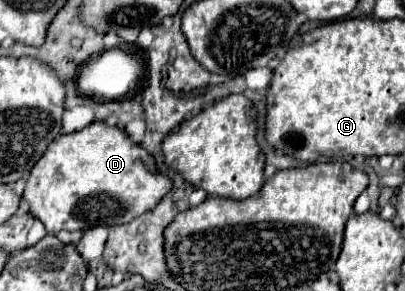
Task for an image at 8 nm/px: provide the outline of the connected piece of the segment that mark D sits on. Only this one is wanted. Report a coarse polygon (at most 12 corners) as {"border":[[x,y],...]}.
{"border":[[120,127],[60,135],[22,201],[48,233],[112,227],[170,181]]}

